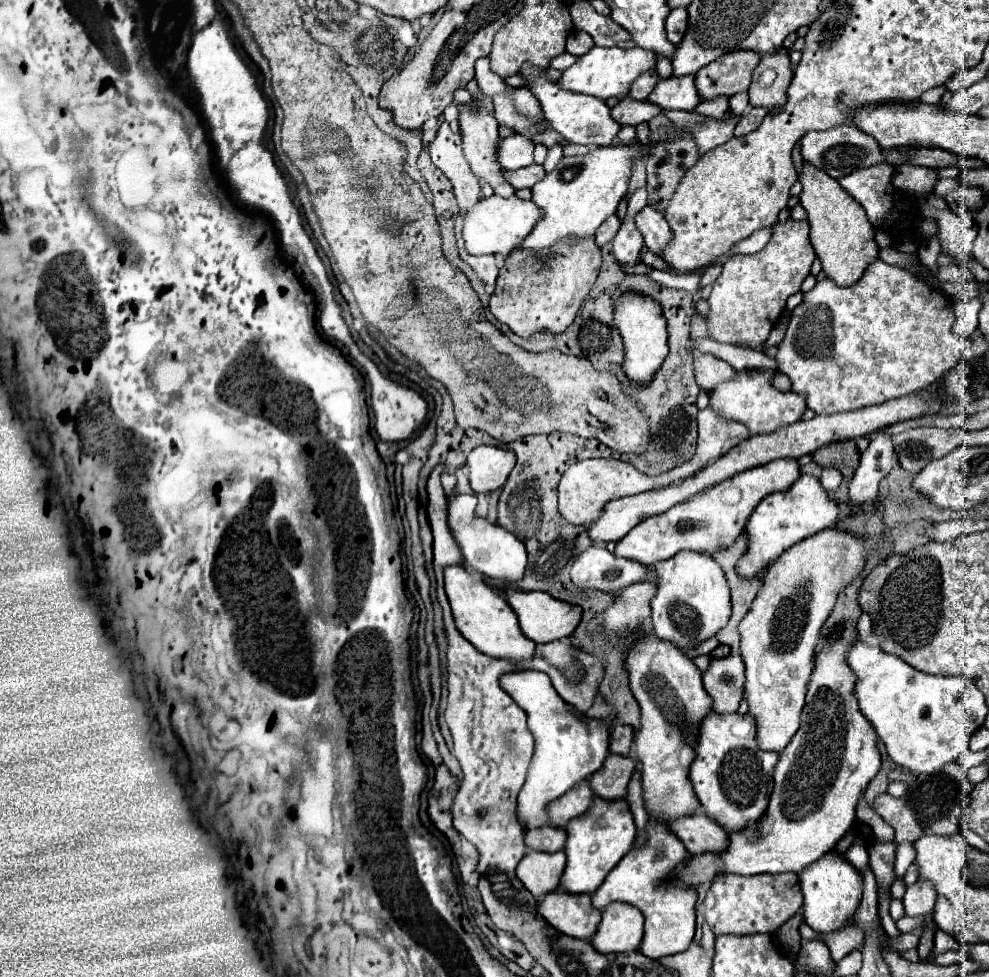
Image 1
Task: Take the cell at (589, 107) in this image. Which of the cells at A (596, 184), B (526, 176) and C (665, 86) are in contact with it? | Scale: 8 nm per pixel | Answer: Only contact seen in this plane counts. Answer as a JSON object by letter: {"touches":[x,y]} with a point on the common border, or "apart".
{"A":{"touches":[603,146]},"B":"apart","C":"apart"}

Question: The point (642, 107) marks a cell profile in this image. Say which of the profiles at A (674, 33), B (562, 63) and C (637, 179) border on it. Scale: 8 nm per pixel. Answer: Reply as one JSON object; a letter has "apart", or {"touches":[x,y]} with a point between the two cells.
{"A":"apart","B":"apart","C":"apart"}

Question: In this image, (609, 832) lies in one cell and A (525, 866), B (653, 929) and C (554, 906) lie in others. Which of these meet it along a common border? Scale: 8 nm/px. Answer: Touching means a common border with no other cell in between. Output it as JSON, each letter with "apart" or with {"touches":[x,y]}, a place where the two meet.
{"A":{"touches":[564,868]},"B":{"touches":[612,868]},"C":{"touches":[574,892]}}

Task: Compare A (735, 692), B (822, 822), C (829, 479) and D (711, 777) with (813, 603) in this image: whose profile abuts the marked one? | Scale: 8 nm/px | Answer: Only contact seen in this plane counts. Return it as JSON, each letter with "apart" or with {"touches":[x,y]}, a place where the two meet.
{"A":{"touches":[745,675]},"B":{"touches":[803,705]},"C":"apart","D":{"touches":[755,736]}}

